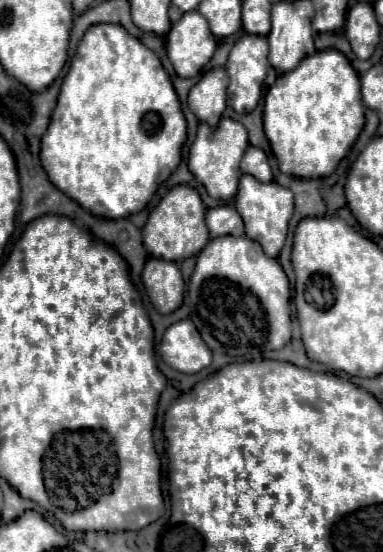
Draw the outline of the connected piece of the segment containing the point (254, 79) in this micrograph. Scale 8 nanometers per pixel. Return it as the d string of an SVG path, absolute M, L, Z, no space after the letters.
M247 34L235 42L225 68L231 78L227 88L227 104L237 114L247 114L257 106L267 66L265 36Z

